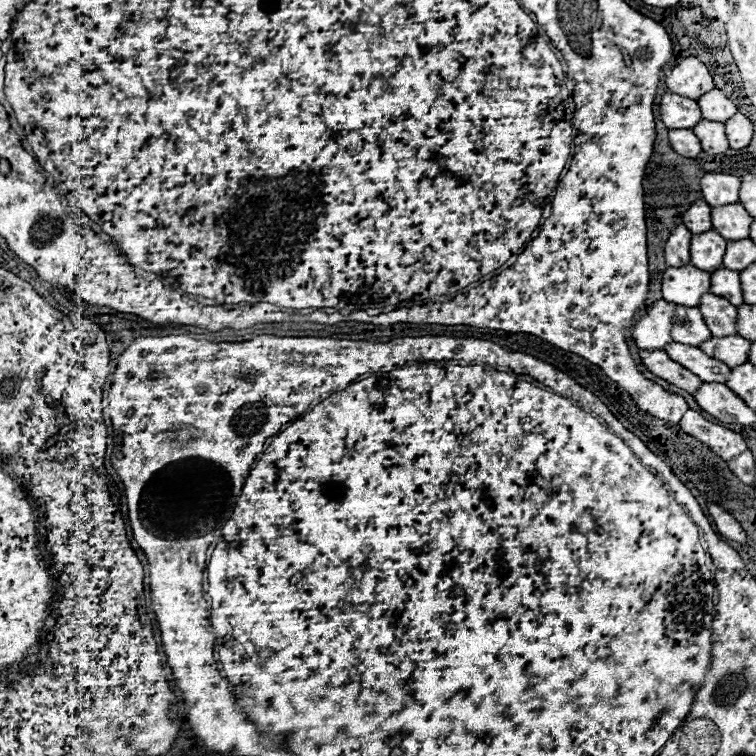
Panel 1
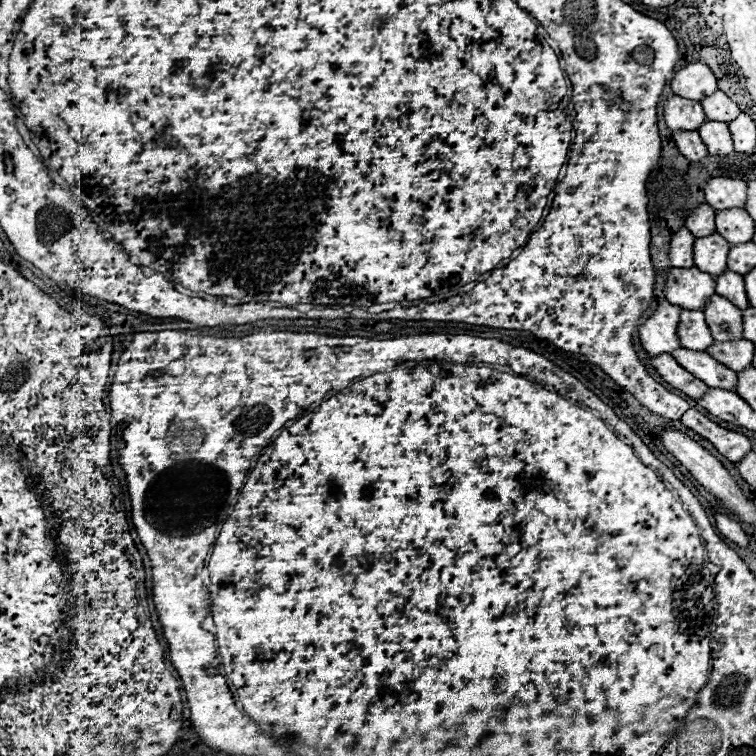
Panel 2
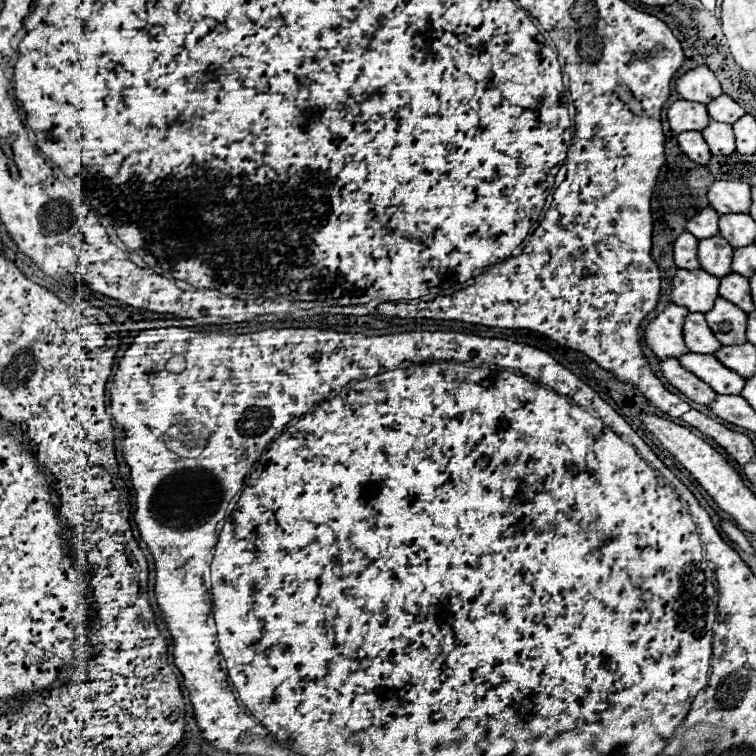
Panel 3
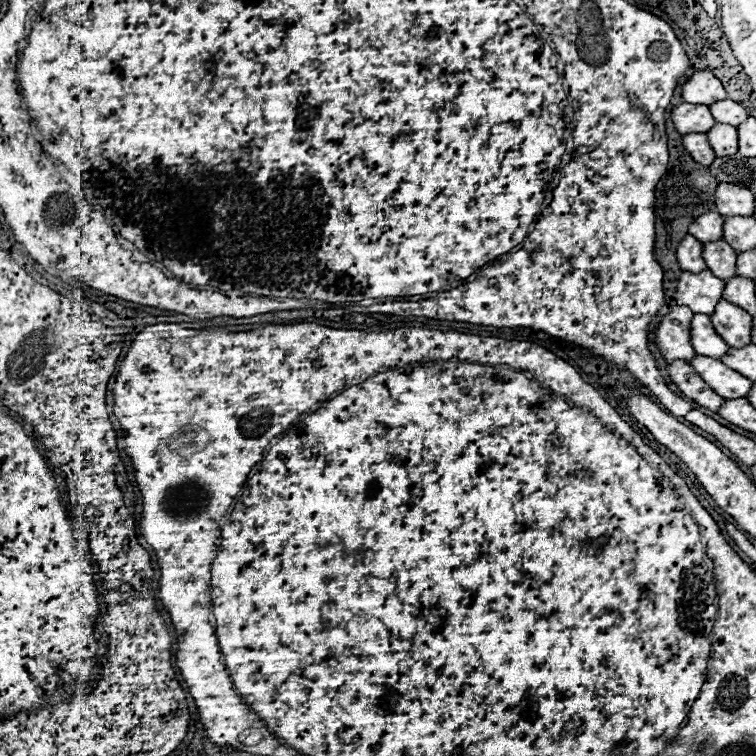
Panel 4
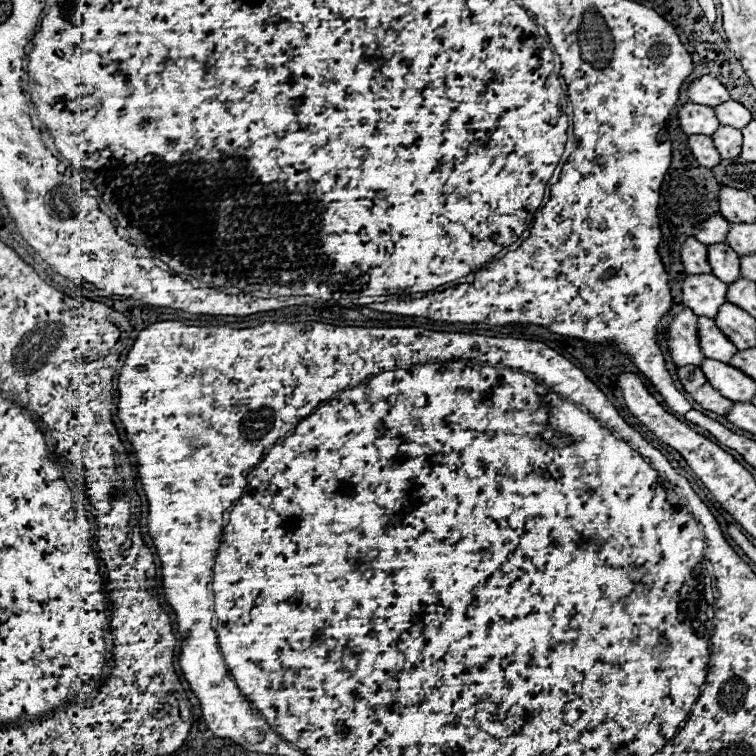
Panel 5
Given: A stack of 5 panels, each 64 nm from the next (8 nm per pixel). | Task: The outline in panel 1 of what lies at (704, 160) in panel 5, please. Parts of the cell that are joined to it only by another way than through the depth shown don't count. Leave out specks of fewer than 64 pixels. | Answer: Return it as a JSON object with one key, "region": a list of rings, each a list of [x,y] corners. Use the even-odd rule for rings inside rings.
{"region":[[[686,128],[670,130],[670,132],[668,132],[668,138],[670,138],[672,148],[674,148],[680,156],[698,158],[698,154],[702,152],[702,146],[700,146],[698,138],[692,134],[692,130],[686,130]]]}

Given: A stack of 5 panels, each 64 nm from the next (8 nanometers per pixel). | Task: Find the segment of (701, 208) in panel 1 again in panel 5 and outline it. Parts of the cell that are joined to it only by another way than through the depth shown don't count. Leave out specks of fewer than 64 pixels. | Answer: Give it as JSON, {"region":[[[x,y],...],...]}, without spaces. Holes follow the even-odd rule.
{"region":[[[712,216],[704,222],[700,222],[698,226],[694,226],[694,236],[706,244],[726,244],[728,242],[728,222],[722,216]]]}

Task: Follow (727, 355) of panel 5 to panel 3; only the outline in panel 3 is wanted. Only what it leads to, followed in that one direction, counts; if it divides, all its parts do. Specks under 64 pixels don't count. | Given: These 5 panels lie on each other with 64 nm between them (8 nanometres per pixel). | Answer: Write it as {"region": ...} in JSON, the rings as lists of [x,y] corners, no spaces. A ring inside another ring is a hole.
{"region":[[[690,314],[690,318],[686,318],[684,342],[690,352],[698,354],[716,354],[722,348],[722,344],[714,338],[710,326],[706,324],[704,314]]]}

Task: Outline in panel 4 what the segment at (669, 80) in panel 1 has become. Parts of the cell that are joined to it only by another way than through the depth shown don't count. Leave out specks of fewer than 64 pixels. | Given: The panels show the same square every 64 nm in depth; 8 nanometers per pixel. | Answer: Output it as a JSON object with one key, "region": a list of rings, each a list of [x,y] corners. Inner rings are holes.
{"region":[[[704,70],[704,72],[692,74],[688,78],[688,82],[684,82],[682,96],[690,104],[710,106],[710,102],[718,102],[718,100],[726,98],[726,90],[724,90],[722,82],[712,72]]]}

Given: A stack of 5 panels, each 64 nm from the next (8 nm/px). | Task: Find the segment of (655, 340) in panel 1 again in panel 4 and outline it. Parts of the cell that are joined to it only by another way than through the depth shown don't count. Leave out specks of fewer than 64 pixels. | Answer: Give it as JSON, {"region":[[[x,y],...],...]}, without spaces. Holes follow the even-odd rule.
{"region":[[[670,306],[670,314],[664,316],[660,326],[654,330],[654,340],[658,344],[660,354],[666,362],[694,358],[696,352],[690,342],[690,322],[692,322],[690,310],[686,306]]]}

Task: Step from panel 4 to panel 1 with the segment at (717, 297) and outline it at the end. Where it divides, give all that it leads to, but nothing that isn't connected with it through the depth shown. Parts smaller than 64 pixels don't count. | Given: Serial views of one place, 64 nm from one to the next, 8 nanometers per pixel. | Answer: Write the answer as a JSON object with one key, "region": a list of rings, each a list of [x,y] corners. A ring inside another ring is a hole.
{"region":[[[668,266],[662,280],[662,296],[666,302],[678,306],[698,308],[702,294],[710,292],[710,274],[698,270],[696,266]]]}

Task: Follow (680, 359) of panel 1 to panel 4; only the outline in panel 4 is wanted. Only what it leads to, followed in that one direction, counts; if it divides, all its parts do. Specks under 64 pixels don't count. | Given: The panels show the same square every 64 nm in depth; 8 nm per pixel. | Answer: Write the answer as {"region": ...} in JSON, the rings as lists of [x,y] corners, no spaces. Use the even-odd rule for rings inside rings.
{"region":[[[696,356],[690,360],[690,366],[694,366],[694,370],[698,370],[698,374],[722,398],[746,398],[752,388],[752,382],[748,378],[742,378],[742,374],[734,374],[734,370],[722,366],[720,360]]]}

